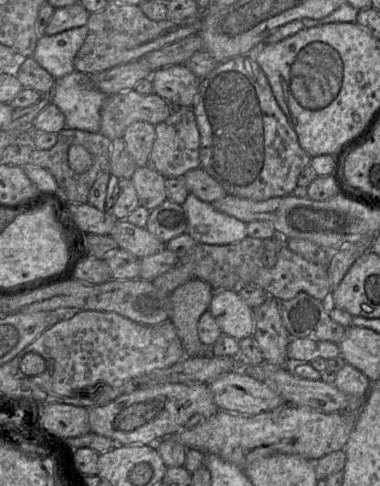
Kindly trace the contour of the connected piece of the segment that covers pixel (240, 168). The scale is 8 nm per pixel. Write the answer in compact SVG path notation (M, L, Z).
M253 54L239 55L222 63L218 63L214 70L212 70L206 77L200 79L199 90L192 109L200 133L200 167L215 179L224 188L228 195L253 201L263 201L272 197L282 197L292 194L293 190L298 186L297 179L299 174L310 164L311 157L300 146L296 132L277 103L268 79L254 59Z

